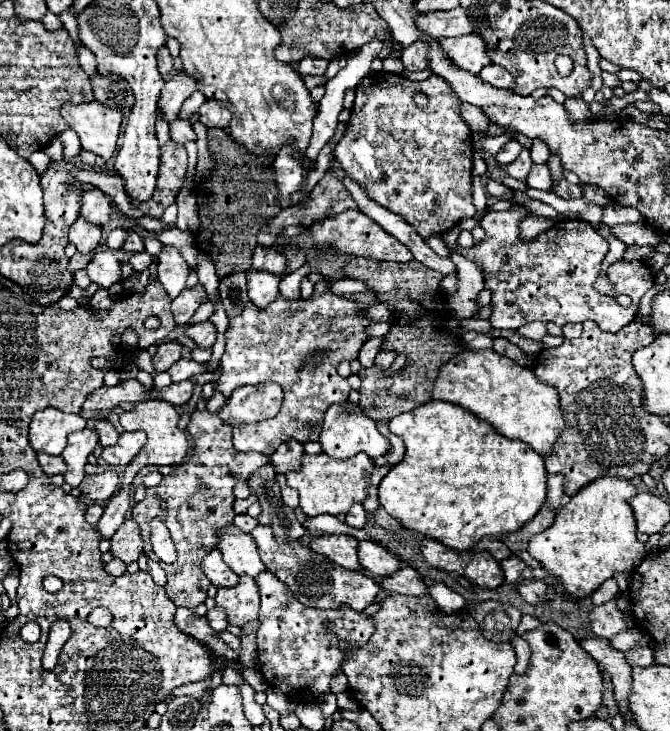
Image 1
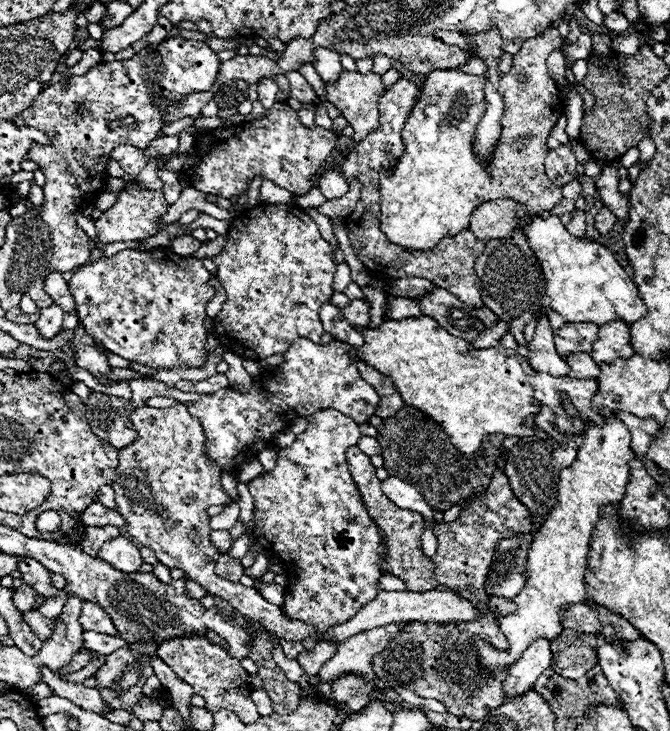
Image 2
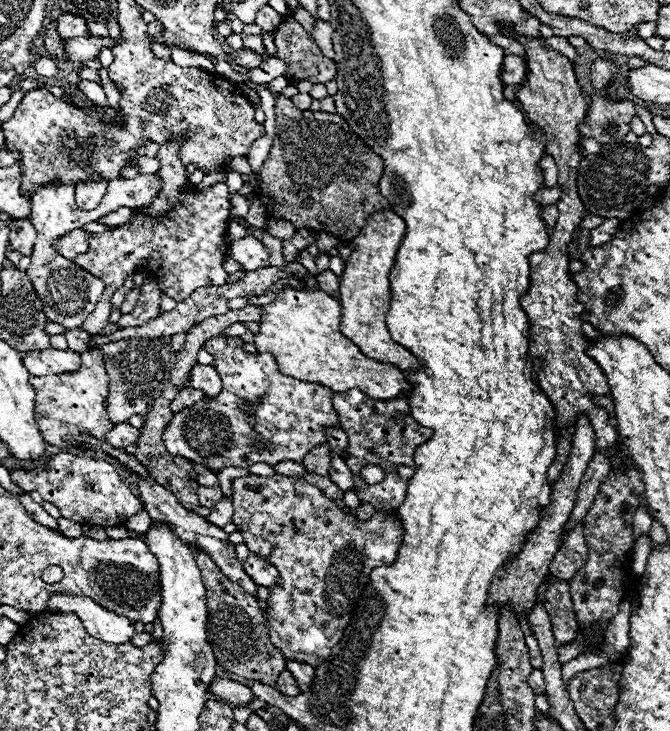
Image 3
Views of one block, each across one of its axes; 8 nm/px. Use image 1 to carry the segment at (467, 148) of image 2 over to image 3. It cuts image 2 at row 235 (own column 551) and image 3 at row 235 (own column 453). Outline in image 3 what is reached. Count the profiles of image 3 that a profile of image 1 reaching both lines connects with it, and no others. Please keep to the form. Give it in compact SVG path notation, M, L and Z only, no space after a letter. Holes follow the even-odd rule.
M392 210L376 212L368 218L368 224L364 230L360 230L360 236L356 242L352 242L352 254L346 260L346 270L340 276L340 290L338 298L342 304L342 324L340 332L348 340L352 340L364 356L372 356L372 360L380 360L384 364L394 364L402 370L418 370L420 362L418 358L408 352L404 346L394 342L390 338L390 332L386 328L386 314L390 310L390 270L394 266L394 258L398 252L398 244L402 242L402 236L406 232L404 220L394 214Z

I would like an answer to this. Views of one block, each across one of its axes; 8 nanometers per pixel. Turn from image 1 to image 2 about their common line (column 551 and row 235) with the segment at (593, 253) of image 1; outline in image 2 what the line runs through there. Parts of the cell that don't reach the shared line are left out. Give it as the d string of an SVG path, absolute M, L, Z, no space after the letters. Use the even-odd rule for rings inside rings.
M260 202L244 212L238 212L228 230L224 250L212 256L212 260L216 264L216 278L226 292L226 302L214 318L214 334L226 350L260 362L266 356L286 352L298 336L320 342L324 330L318 312L320 306L334 294L332 278L336 272L336 262L332 260L332 246L320 236L318 226L304 210L288 204Z

